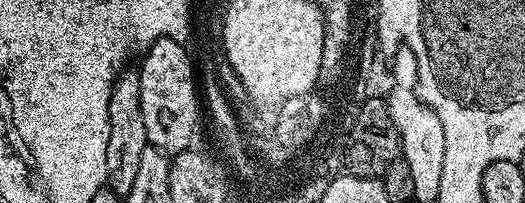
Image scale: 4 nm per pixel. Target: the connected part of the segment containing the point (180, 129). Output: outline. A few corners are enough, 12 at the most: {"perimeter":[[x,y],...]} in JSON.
{"perimeter":[[176,37],[139,64],[150,145],[166,155],[194,144],[199,77]]}

